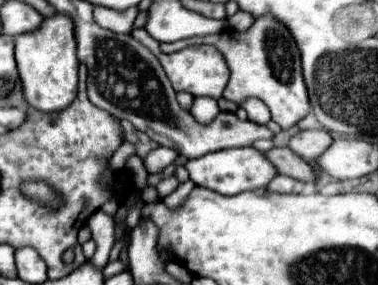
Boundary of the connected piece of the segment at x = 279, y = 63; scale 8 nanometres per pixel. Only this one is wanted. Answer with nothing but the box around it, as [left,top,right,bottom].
[161,17,309,129]

